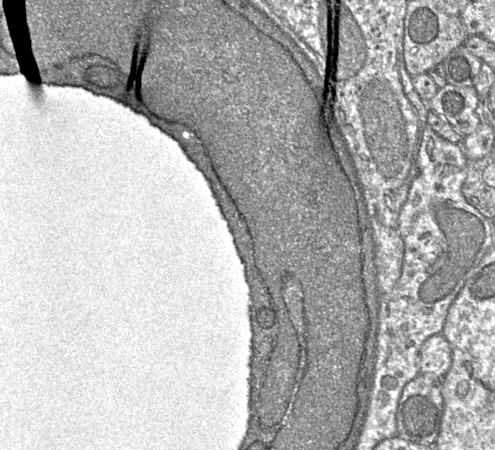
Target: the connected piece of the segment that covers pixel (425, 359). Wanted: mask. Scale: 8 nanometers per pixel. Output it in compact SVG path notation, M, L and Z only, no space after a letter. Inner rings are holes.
M442 334L432 335L424 341L420 348L420 374L444 378L451 364L451 346Z

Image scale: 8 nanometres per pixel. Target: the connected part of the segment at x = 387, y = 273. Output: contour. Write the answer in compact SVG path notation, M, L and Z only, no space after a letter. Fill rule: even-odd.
M363 190L363 199L372 228L378 296L390 292L402 272L404 242L397 229L380 223L376 217L376 199Z

